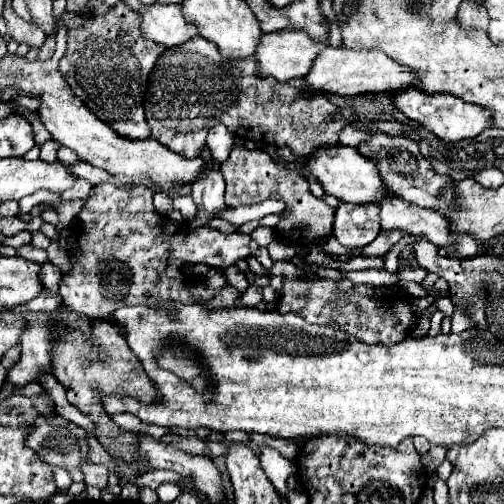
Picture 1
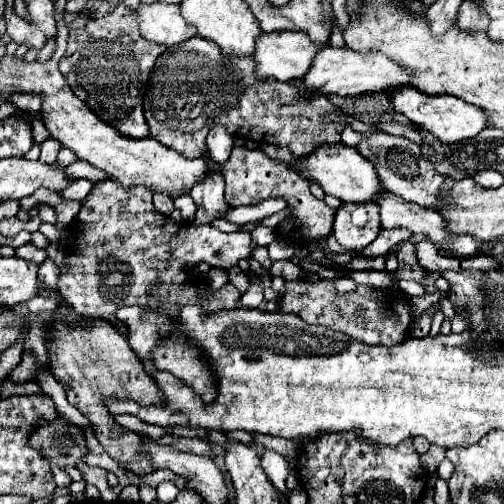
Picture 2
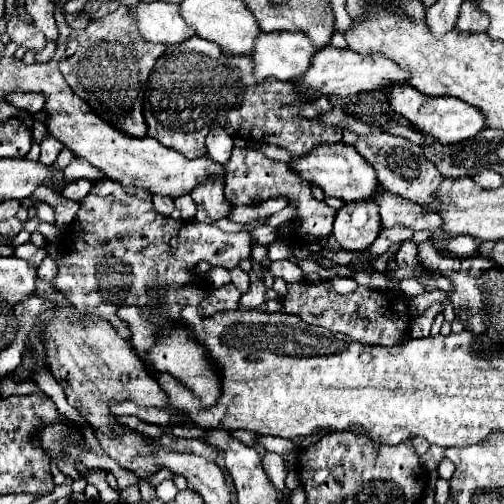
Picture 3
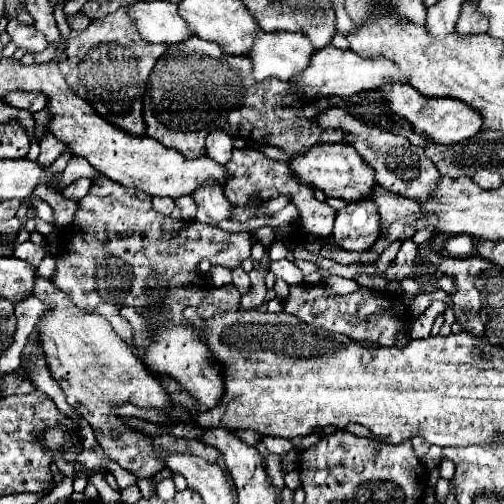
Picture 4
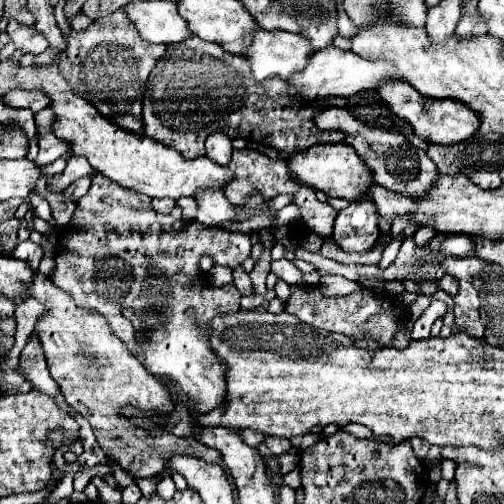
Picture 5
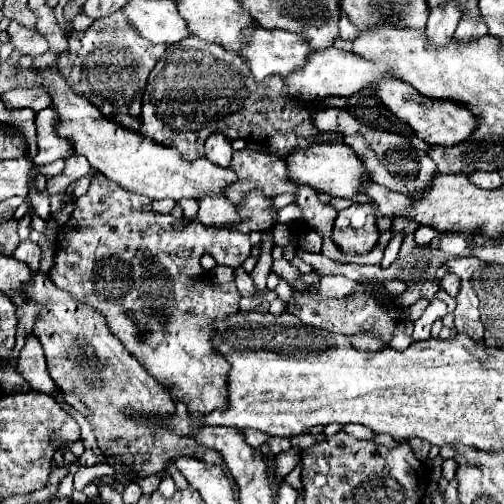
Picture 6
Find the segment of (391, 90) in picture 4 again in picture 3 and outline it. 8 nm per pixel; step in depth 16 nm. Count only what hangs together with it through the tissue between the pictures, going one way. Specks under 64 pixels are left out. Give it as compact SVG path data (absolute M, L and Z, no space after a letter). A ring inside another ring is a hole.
M396 84L396 88L386 88L382 90L392 106L392 110L412 122L416 132L420 134L430 134L434 140L440 144L456 144L468 138L474 138L482 128L484 128L484 114L478 108L470 108L470 104L452 98L452 96L424 96L410 84Z

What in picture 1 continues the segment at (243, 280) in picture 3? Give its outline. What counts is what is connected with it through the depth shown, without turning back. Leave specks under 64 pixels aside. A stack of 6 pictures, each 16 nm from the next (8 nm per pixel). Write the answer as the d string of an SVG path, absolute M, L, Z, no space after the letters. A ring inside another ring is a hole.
M232 266L232 268L226 268L224 270L226 278L228 278L228 284L232 284L234 288L238 288L238 292L246 292L246 288L250 286L244 272L238 268L238 266Z

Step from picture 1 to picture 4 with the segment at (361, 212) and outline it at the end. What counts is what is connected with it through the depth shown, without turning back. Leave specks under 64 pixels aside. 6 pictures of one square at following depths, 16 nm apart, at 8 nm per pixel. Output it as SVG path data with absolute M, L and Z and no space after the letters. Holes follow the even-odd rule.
M370 200L350 202L334 222L332 238L346 252L366 252L380 236L380 216Z

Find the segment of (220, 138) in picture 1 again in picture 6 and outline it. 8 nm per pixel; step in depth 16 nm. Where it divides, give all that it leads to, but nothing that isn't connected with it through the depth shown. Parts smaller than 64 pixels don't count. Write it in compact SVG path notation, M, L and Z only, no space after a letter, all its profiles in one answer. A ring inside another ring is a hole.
M212 134L206 140L206 158L216 166L228 168L230 160L232 160L232 152L234 152L232 144L228 140L224 140L224 136L220 136L220 134Z

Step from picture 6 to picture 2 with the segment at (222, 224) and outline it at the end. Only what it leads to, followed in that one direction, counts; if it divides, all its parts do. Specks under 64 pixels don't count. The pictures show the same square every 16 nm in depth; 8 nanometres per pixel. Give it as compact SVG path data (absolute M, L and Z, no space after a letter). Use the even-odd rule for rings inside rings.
M210 174L208 178L204 178L192 188L190 196L198 206L192 225L212 224L230 210L224 200L224 178L220 174Z

